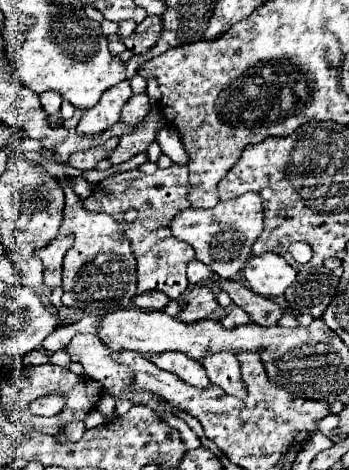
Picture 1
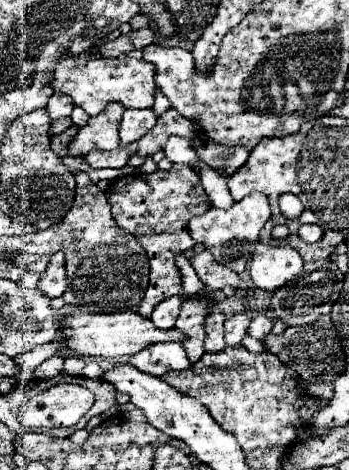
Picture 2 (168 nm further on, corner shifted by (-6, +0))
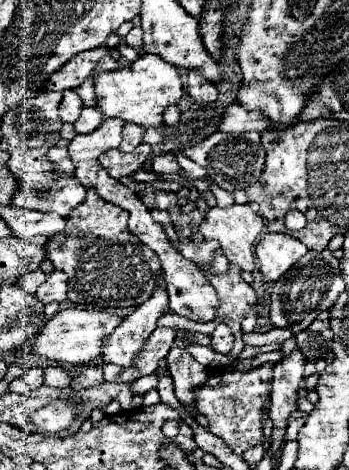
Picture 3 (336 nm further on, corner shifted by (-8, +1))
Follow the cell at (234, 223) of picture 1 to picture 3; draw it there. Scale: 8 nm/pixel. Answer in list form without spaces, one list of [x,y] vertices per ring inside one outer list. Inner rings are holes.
[[[230,205],[230,207],[212,207],[208,209],[206,217],[200,223],[200,233],[204,235],[204,239],[214,239],[220,243],[220,247],[224,249],[224,255],[228,257],[230,263],[238,265],[244,271],[254,271],[254,241],[260,235],[264,227],[264,219],[260,215],[256,215],[250,205]]]

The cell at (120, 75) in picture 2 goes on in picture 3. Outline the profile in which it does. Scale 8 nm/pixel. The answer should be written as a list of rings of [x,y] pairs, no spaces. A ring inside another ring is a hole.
[[[142,55],[136,63],[132,63],[130,69],[94,73],[92,81],[96,93],[96,109],[100,109],[104,117],[118,117],[142,127],[160,127],[164,109],[168,105],[176,105],[184,93],[184,85],[176,67],[156,55]]]

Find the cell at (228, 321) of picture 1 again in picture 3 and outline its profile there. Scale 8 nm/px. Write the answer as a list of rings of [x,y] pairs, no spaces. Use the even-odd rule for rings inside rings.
[[[220,323],[220,325],[214,329],[214,333],[212,333],[212,349],[218,351],[218,353],[230,353],[232,345],[234,345],[234,335],[232,335],[232,331],[228,329],[228,325]]]

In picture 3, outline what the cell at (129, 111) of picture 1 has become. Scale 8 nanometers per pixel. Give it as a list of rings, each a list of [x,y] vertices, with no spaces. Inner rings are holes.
[[[124,125],[124,131],[122,131],[122,145],[118,147],[122,153],[130,153],[134,151],[140,143],[142,143],[142,135],[146,133],[146,129],[140,129],[140,125]]]

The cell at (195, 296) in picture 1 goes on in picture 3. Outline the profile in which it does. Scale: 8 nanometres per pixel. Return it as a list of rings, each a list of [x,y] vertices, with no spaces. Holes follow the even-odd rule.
[[[178,331],[178,337],[166,357],[168,373],[174,379],[174,393],[182,405],[190,407],[188,413],[192,413],[194,409],[192,389],[202,385],[208,377],[208,369],[188,353],[190,345],[192,341],[188,339],[188,331]]]

